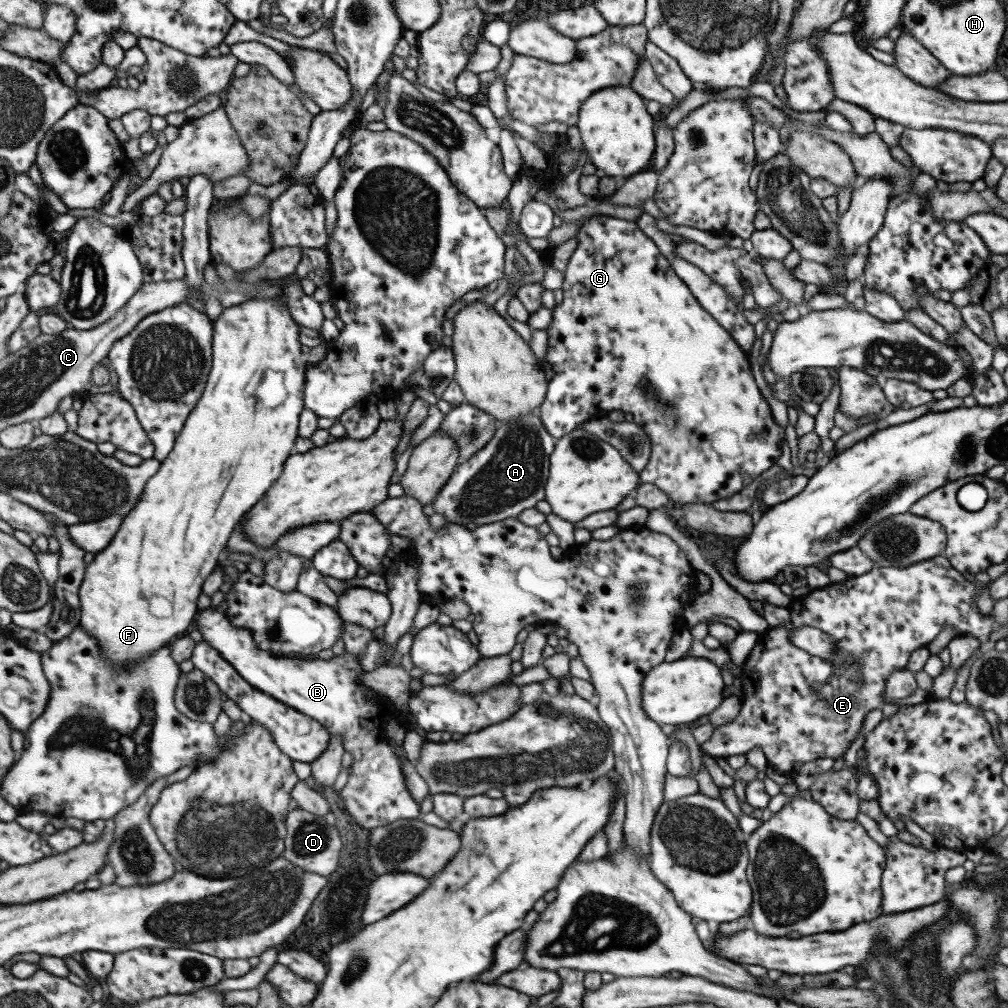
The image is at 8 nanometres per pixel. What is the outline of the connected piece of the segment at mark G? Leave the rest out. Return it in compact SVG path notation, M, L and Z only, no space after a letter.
M598 215L585 223L581 230L576 233L578 246L574 254L570 257L565 270L565 280L562 290L564 291L564 300L561 304L556 304L552 308L552 324L546 330L548 334L548 350L545 360L541 362L543 366L550 364L554 378L548 382L544 402L538 408L538 413L546 428L552 437L560 437L572 433L575 429L582 426L583 423L595 418L600 414L600 410L611 412L612 410L621 410L630 412L634 423L638 424L652 441L652 454L644 470L639 472L641 483L650 483L662 489L668 494L673 505L682 505L684 503L712 503L722 498L730 498L732 495L740 492L744 486L750 484L764 470L768 470L776 464L782 454L780 442L785 436L785 429L776 424L772 416L770 405L766 398L762 396L754 375L752 375L751 364L748 359L748 353L744 352L740 345L732 338L732 335L698 302L692 295L690 288L675 274L669 261L664 258L656 242L648 238L642 230L635 224L626 220L620 220L610 216Z

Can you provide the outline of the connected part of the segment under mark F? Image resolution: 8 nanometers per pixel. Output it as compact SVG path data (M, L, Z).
M280 290L279 296L268 295L261 300L251 299L225 308L222 314L213 321L212 368L208 380L206 380L204 392L196 403L196 408L190 412L190 416L186 419L186 423L180 435L177 436L173 449L169 452L166 460L161 462L156 474L146 482L138 504L124 516L122 524L110 544L95 555L92 562L86 567L79 588L79 601L81 602L79 628L87 636L97 641L97 646L101 651L99 654L105 657L110 667L117 667L126 673L127 669L130 669L137 661L150 657L155 651L166 647L170 642L174 642L186 634L188 626L195 622L199 610L197 602L202 593L204 581L216 568L220 552L223 552L228 539L234 532L234 526L239 523L240 518L243 518L244 512L248 512L259 499L265 496L266 491L275 483L274 480L282 473L288 456L294 453L294 442L298 438L299 416L305 409L303 398L307 362L302 360L299 324L292 319L292 313L288 311L286 300L283 290Z

